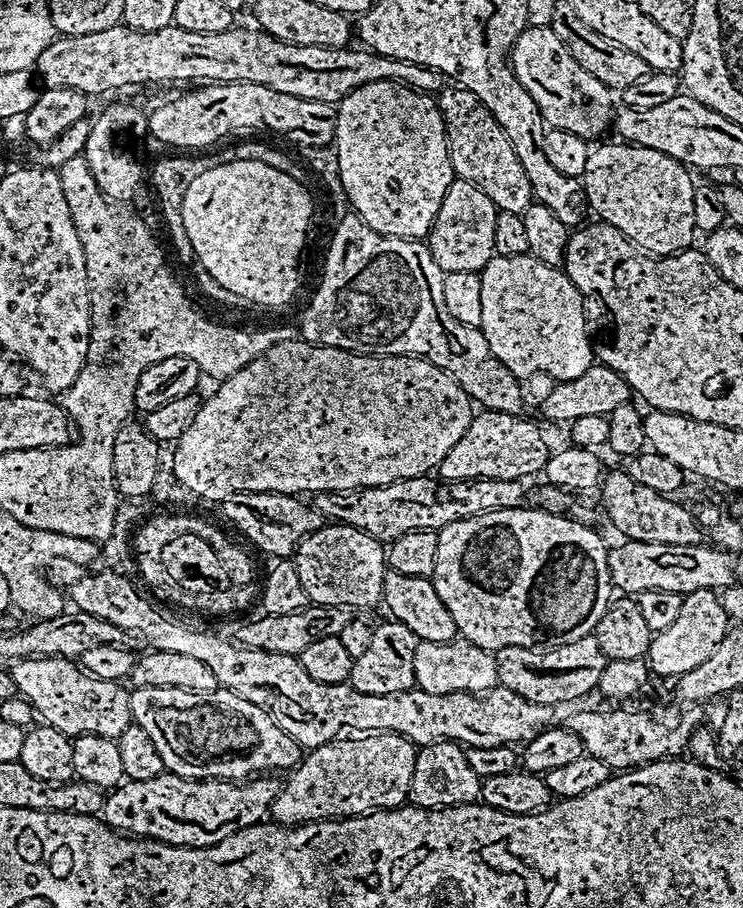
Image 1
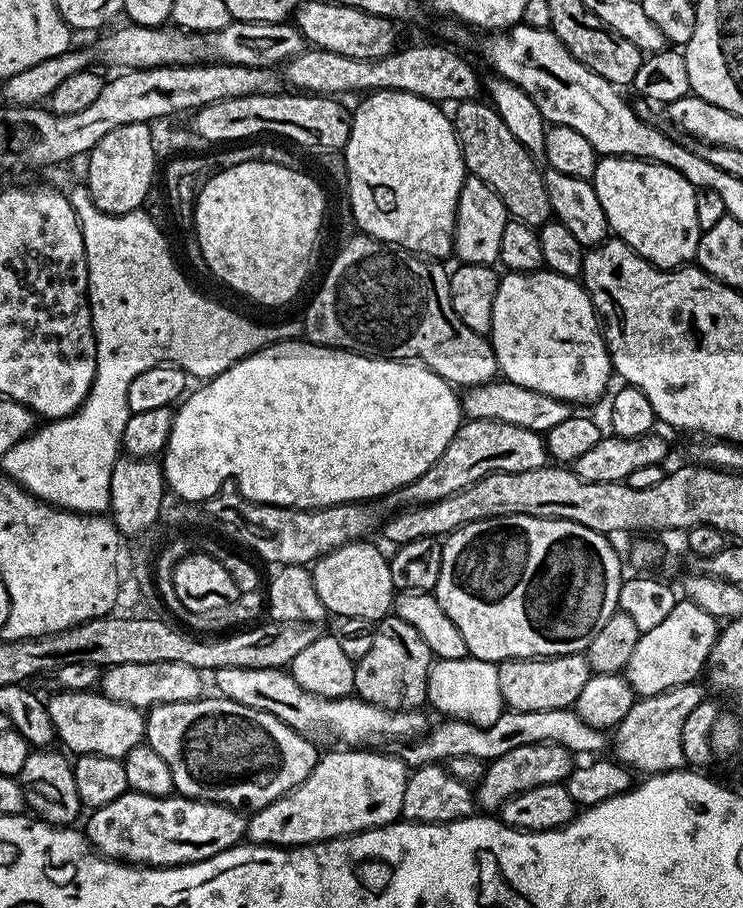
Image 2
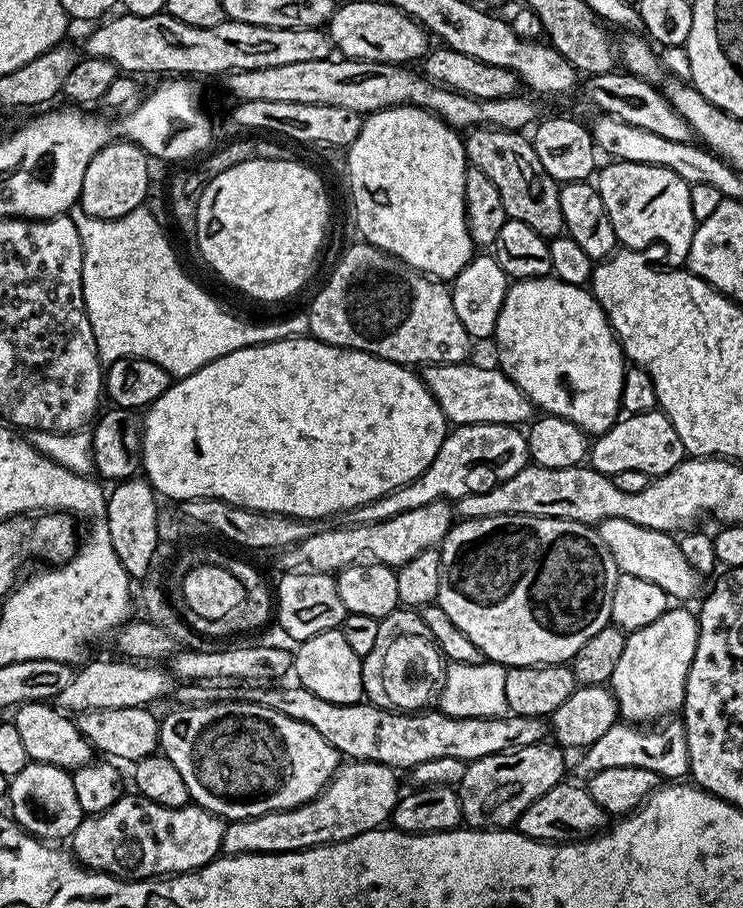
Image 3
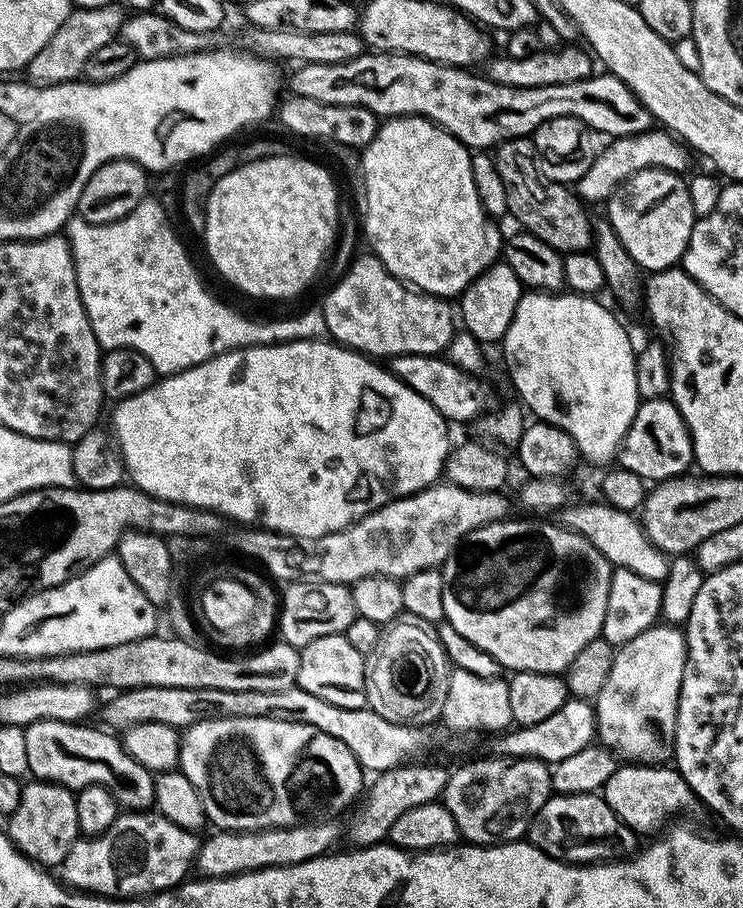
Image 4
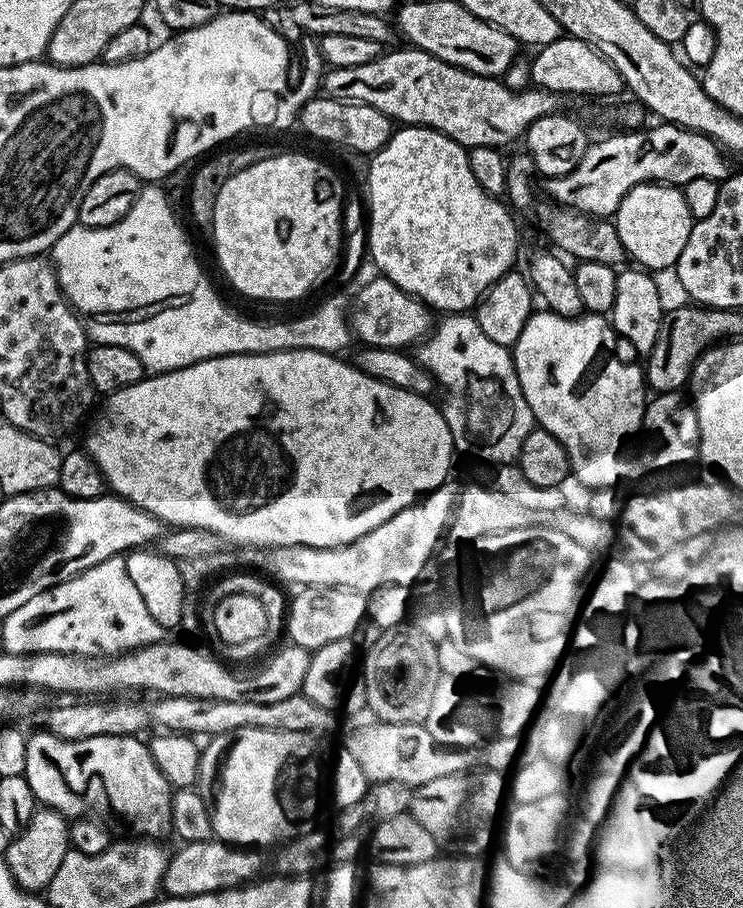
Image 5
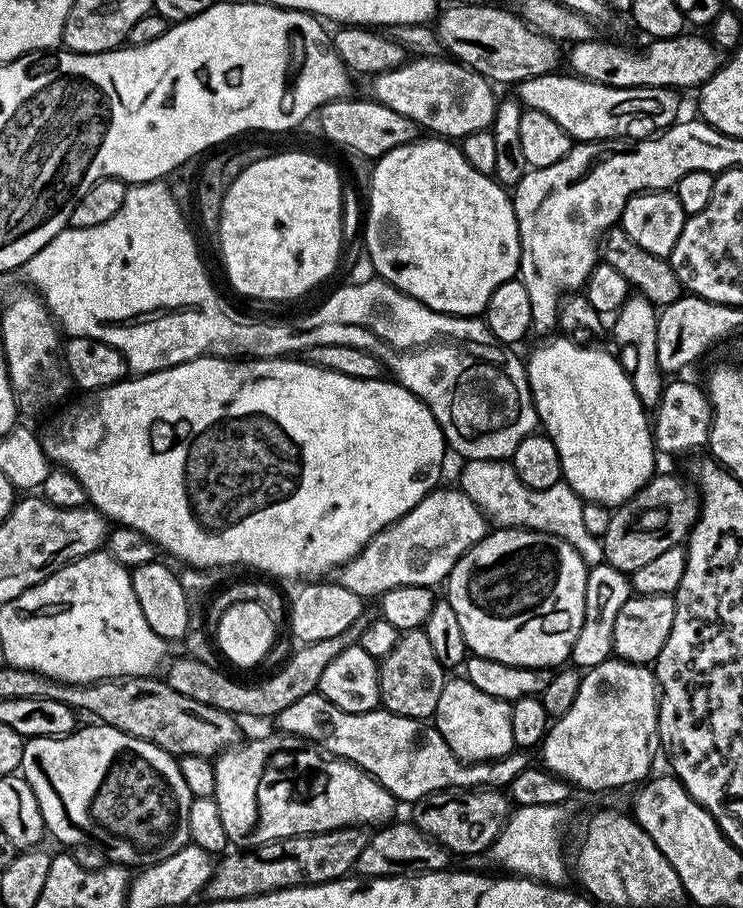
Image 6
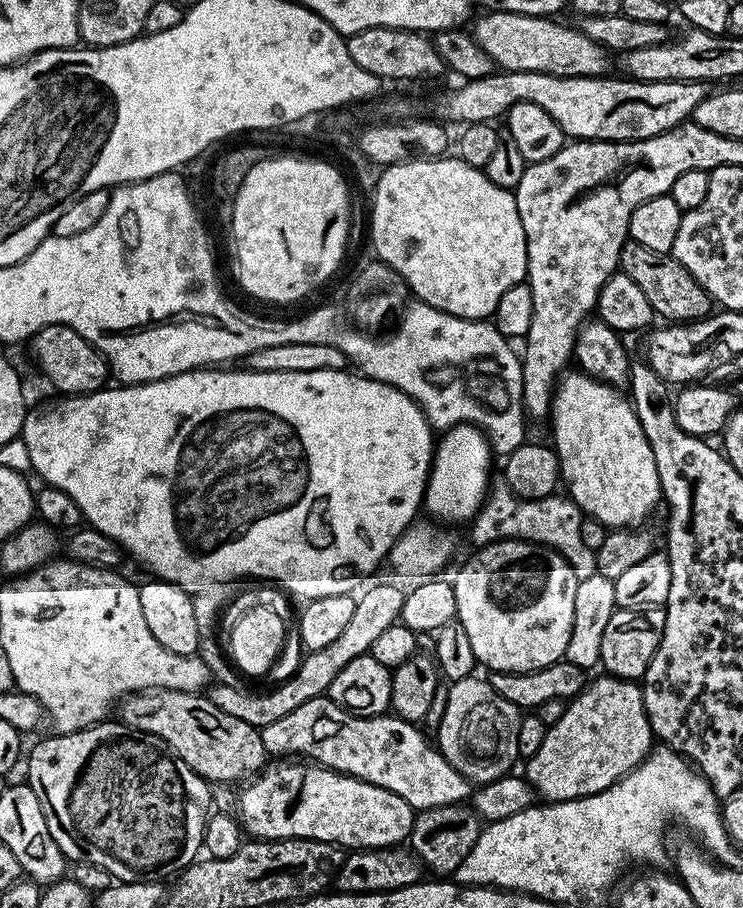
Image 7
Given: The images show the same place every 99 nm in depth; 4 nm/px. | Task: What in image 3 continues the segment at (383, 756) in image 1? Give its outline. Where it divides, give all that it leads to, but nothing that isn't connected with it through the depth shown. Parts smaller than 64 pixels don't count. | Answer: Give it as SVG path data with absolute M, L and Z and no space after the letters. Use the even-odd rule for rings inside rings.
M368 760L341 763L331 782L310 803L281 812L267 812L258 818L231 821L224 830L223 855L257 856L258 854L301 852L307 848L321 848L324 844L337 844L363 832L379 828L391 817L396 808L398 799L396 776L397 773L387 764L372 764Z

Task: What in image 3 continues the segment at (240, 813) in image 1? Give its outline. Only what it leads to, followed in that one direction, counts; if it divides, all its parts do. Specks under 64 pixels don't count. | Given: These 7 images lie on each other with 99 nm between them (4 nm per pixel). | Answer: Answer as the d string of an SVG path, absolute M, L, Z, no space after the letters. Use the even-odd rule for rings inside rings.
M125 794L120 797L118 802L114 802L114 806L110 806L110 810L100 812L96 816L85 815L84 820L78 826L78 830L74 830L70 841L70 852L77 864L94 872L105 872L108 876L114 876L118 880L150 880L153 878L167 878L173 874L183 874L185 872L194 872L198 868L204 868L207 864L212 863L221 855L224 845L224 830L226 824L219 816L213 812L206 811L205 808L199 808L197 804L188 803L184 808L167 808L161 804L155 804L149 800L145 800L139 794Z

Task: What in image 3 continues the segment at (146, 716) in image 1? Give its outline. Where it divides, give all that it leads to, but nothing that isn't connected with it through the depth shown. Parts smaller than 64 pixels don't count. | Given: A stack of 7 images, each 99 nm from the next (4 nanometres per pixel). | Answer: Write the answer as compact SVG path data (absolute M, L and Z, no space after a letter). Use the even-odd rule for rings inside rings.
M245 702L245 704L224 703L180 706L177 707L177 712L172 712L168 717L163 717L160 720L160 748L162 749L162 754L167 760L174 762L174 767L177 768L178 774L182 774L183 780L186 781L186 790L191 803L197 804L199 808L205 808L208 812L213 812L225 822L245 820L246 818L258 818L267 812L281 812L282 810L290 810L291 808L308 804L331 782L337 768L342 763L342 757L337 748L330 746L330 742L326 742L326 738L322 738L318 734L318 730L314 730L312 726L306 726L306 722L298 722L294 718L286 718L286 714L276 712L272 708L266 708L263 704L251 702Z

